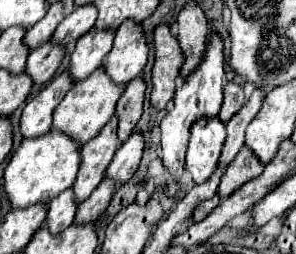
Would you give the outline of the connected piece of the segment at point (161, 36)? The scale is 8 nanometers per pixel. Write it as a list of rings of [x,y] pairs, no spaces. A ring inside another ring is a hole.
[[[166,24],[154,28],[154,50],[156,56],[152,68],[150,106],[156,110],[164,110],[174,98],[174,80],[182,66],[182,50]]]

